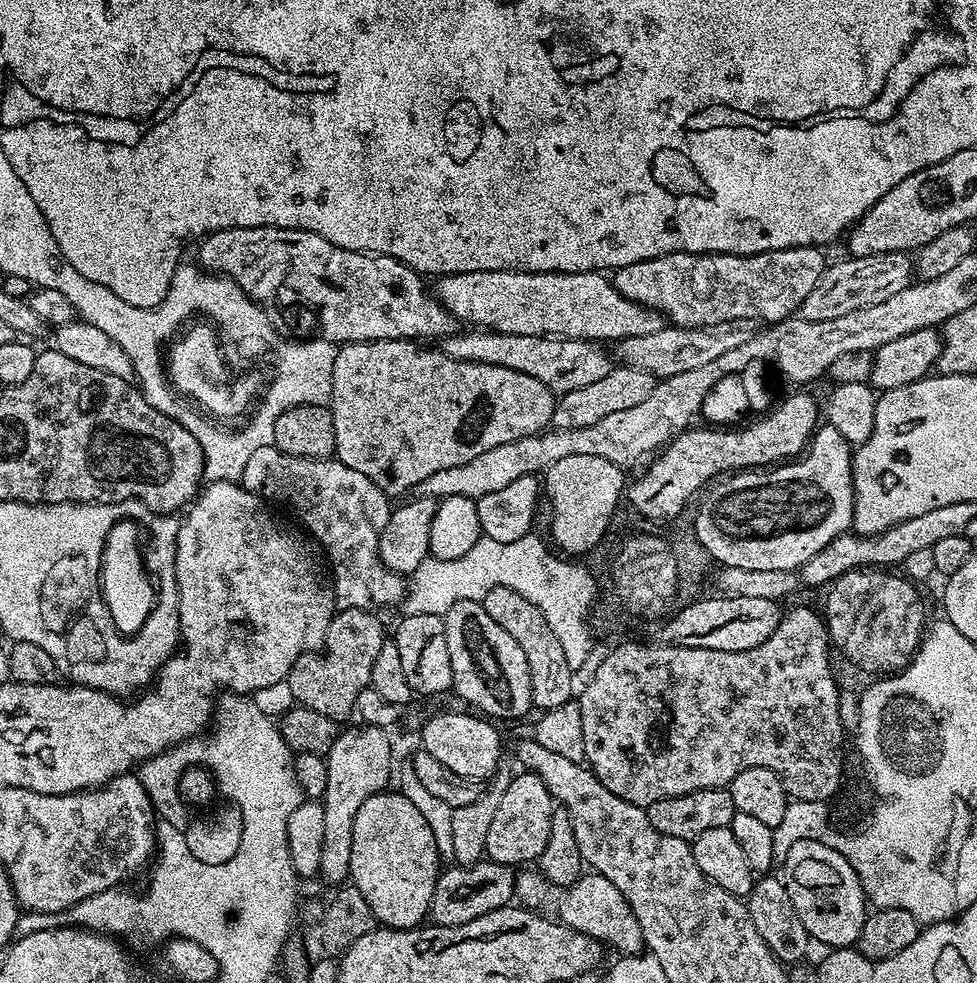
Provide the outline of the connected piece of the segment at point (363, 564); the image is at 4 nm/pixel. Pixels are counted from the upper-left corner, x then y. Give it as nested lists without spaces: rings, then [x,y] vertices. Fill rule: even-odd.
[[[262,446],[262,450],[250,454],[246,466],[238,473],[238,480],[246,490],[250,490],[261,500],[289,508],[305,524],[303,527],[307,535],[319,545],[322,552],[324,547],[323,555],[326,557],[327,567],[328,564],[332,567],[330,587],[336,597],[337,609],[381,610],[380,608],[388,608],[391,604],[399,605],[403,601],[406,591],[405,577],[401,573],[389,570],[380,560],[380,535],[382,530],[386,530],[386,522],[390,518],[393,505],[390,503],[388,493],[383,492],[374,482],[370,482],[366,474],[350,470],[350,466],[335,458],[327,460],[298,458],[278,450],[275,446]]]

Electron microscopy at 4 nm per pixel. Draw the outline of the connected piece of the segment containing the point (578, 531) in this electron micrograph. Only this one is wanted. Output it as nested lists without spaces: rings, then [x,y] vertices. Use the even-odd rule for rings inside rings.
[[[570,454],[570,458],[561,458],[543,473],[546,500],[552,503],[552,536],[561,553],[588,552],[599,546],[616,512],[616,503],[626,492],[626,479],[620,472],[623,472],[621,465],[606,458],[594,454]]]

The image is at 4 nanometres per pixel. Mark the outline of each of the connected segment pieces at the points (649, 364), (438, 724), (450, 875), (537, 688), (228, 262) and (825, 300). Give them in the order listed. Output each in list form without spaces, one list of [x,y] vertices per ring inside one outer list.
[[[739,323],[715,324],[705,328],[665,326],[662,330],[656,330],[654,334],[638,334],[632,338],[615,341],[614,356],[623,367],[646,370],[657,378],[686,374],[686,370],[698,370],[698,366],[706,366],[730,354],[730,350],[738,350],[738,346],[748,343],[750,332],[744,328],[747,327]]]
[[[440,712],[437,716],[436,713],[429,715],[422,725],[422,748],[423,751],[434,754],[434,758],[438,758],[442,766],[454,770],[454,774],[484,782],[495,776],[501,767],[500,732],[496,729],[499,727],[483,715],[468,712]]]
[[[481,862],[451,867],[445,867],[436,878],[434,894],[428,907],[428,916],[432,924],[462,926],[466,922],[474,922],[474,918],[482,918],[482,914],[507,908],[513,903],[518,875],[513,865]]]
[[[494,586],[494,590],[490,590],[484,595],[482,603],[486,614],[490,614],[490,618],[494,618],[494,622],[498,622],[498,626],[502,626],[502,630],[506,630],[506,634],[510,634],[510,638],[514,638],[514,642],[518,642],[518,646],[522,646],[522,654],[526,654],[526,666],[530,666],[530,690],[533,705],[537,709],[547,710],[569,703],[574,696],[572,691],[574,670],[566,662],[566,654],[562,651],[562,645],[558,643],[554,630],[550,630],[542,610],[538,610],[538,606],[534,606],[534,602],[522,598],[522,594],[518,594],[518,590],[510,590],[506,586]]]
[[[227,228],[209,232],[199,244],[198,264],[203,271],[229,276],[263,307],[277,329],[297,340],[325,340],[337,346],[367,340],[439,342],[458,330],[458,321],[424,289],[420,273],[389,256],[342,250],[318,234],[297,228]]]
[[[887,252],[873,256],[854,256],[843,258],[837,264],[829,263],[822,278],[814,282],[814,290],[806,294],[798,316],[810,322],[830,322],[830,318],[842,318],[842,314],[851,314],[853,310],[866,310],[886,298],[906,290],[914,280],[914,260],[907,252]]]

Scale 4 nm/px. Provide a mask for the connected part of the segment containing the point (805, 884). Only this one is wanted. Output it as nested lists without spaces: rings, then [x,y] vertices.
[[[803,840],[794,842],[782,862],[782,879],[806,926],[809,937],[820,944],[828,944],[829,949],[850,948],[862,934],[866,915],[866,897],[860,885],[860,875],[850,866],[846,857],[837,850],[822,842]]]

